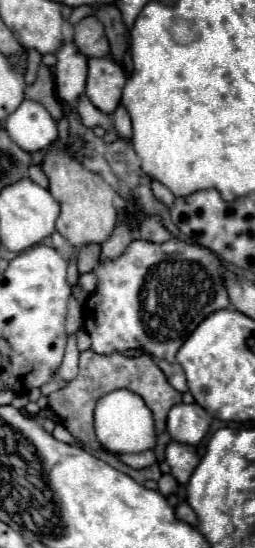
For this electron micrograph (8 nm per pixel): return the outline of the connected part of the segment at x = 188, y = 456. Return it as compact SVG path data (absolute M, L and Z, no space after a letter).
M172 441L166 447L166 461L172 467L172 475L176 477L176 481L182 487L186 487L186 483L190 481L190 475L200 463L200 457L192 445L180 445Z

